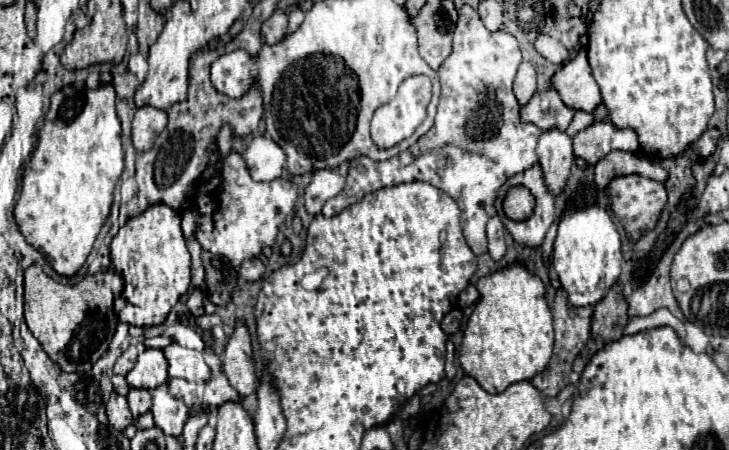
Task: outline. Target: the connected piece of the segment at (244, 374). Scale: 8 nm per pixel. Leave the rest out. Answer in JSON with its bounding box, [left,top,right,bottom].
[222,324,256,398]

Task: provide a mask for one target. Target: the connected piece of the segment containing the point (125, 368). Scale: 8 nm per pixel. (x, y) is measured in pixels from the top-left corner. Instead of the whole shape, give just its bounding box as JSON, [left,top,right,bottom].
[114,346,138,376]

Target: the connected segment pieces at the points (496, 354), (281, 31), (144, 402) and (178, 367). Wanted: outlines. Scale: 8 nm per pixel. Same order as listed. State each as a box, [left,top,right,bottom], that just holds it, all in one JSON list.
[[458,264,554,394],[262,10,288,44],[126,388,152,418],[164,344,210,384]]

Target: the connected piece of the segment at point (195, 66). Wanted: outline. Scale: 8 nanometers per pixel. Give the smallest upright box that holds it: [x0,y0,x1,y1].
[136,52,264,212]

